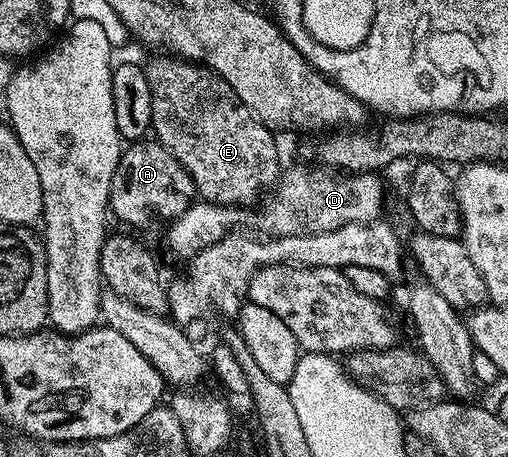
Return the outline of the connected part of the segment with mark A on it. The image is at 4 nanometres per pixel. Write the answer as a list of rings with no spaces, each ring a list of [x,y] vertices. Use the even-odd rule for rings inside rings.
[[[147,137],[124,146],[117,173],[113,173],[110,214],[131,227],[147,227],[154,219],[170,221],[181,217],[181,213],[191,207],[197,192],[190,185],[179,187],[179,175],[181,179],[181,168],[173,153],[154,138]]]

